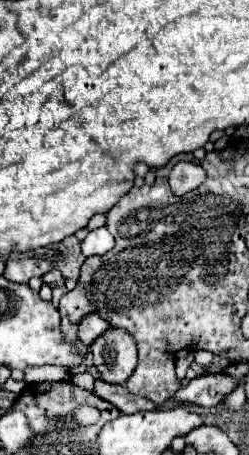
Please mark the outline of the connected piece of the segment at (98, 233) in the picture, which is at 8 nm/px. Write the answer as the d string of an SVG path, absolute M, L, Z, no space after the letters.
M99 227L95 231L91 231L85 241L81 243L81 251L85 257L91 255L105 255L107 251L113 249L113 237L105 227Z

